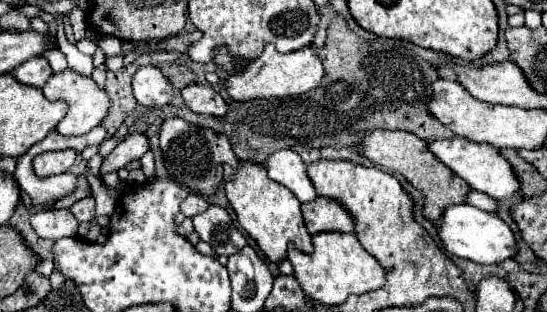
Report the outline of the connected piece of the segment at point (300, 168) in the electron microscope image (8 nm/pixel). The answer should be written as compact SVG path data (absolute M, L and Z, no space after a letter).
M292 149L274 151L264 161L264 167L268 171L268 177L274 179L276 183L288 187L298 197L300 203L314 201L318 197L310 183L310 177L306 175L304 161L296 151L292 151Z

